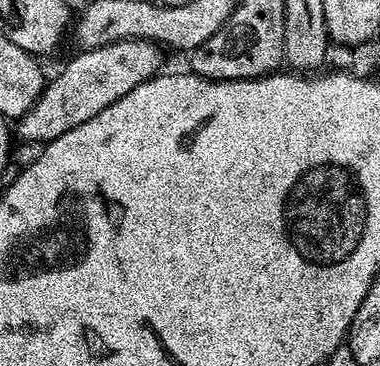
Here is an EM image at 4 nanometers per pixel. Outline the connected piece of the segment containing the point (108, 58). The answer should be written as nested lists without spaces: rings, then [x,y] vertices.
[[[117,41],[101,45],[95,49],[82,49],[53,78],[47,80],[36,103],[23,117],[17,118],[16,133],[26,141],[45,143],[64,135],[64,131],[72,131],[72,127],[80,127],[80,123],[88,123],[88,119],[96,119],[104,107],[112,107],[116,99],[124,99],[132,87],[140,87],[140,83],[150,81],[159,76],[162,65],[163,50],[152,41]]]

